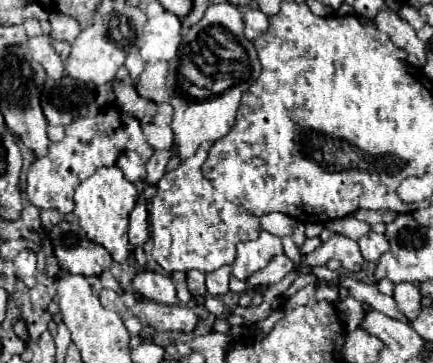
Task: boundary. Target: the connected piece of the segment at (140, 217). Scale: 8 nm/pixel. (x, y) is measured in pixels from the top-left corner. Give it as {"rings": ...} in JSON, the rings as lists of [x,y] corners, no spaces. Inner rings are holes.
{"rings":[[[137,202],[133,210],[129,212],[129,244],[141,246],[147,238],[147,206],[143,202]]]}

